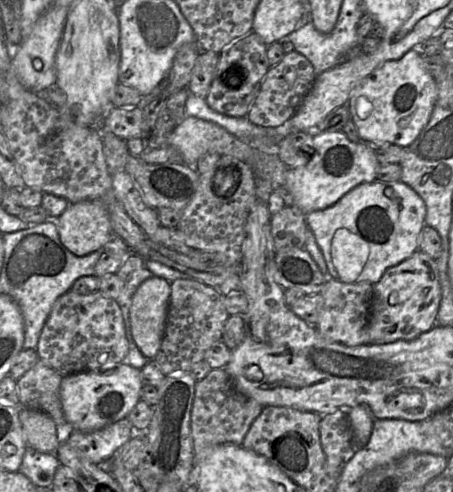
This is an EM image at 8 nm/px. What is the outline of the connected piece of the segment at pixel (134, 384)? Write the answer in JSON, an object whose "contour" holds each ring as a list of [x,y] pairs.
{"contour":[[[121,363],[112,374],[79,372],[63,376],[59,393],[66,422],[74,430],[90,433],[127,418],[141,400],[142,387],[141,371],[127,363]]]}

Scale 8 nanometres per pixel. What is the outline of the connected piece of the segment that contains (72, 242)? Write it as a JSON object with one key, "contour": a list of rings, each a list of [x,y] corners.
{"contour":[[[99,200],[69,204],[58,219],[52,220],[61,243],[78,257],[101,250],[112,233],[108,209]]]}

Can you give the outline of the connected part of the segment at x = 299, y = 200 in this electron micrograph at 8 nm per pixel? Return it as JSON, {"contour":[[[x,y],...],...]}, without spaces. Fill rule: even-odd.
{"contour":[[[343,131],[316,132],[312,139],[313,153],[308,162],[298,168],[289,168],[286,173],[286,188],[288,199],[305,215],[332,206],[346,193],[362,183],[376,181],[377,167],[379,165],[375,148],[370,144],[355,143],[348,139]]]}

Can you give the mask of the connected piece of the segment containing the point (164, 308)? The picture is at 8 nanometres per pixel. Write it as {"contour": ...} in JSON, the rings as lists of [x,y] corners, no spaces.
{"contour":[[[157,276],[146,279],[135,291],[130,307],[133,339],[141,353],[152,360],[165,332],[171,282]]]}

